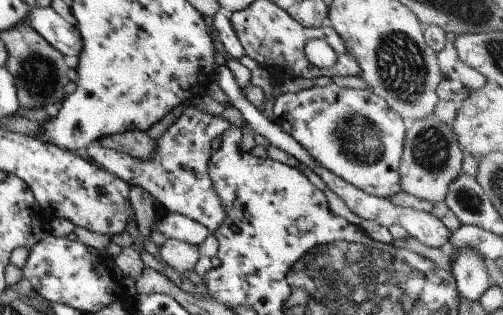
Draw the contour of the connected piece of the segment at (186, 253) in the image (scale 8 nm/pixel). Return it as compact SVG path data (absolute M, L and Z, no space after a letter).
M166 238L157 248L160 261L177 271L182 277L187 277L200 257L195 245L174 238Z

